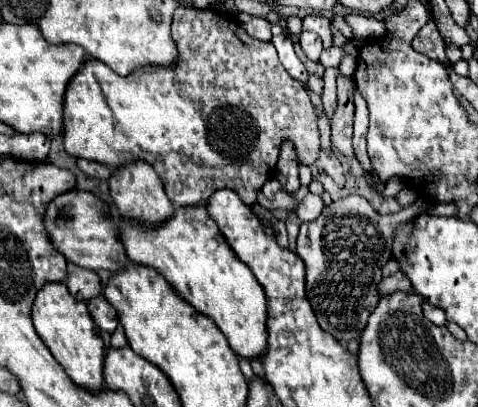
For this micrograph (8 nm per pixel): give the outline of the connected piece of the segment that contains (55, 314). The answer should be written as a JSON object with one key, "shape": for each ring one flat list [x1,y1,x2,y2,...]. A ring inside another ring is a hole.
{"shape":[[49,283,39,289,33,301,33,325,49,347,51,355,63,365,65,373,85,389,101,389,103,385,103,341,83,301,75,301,65,283]]}

